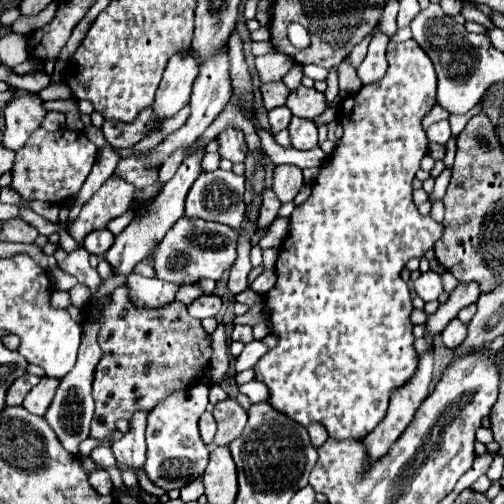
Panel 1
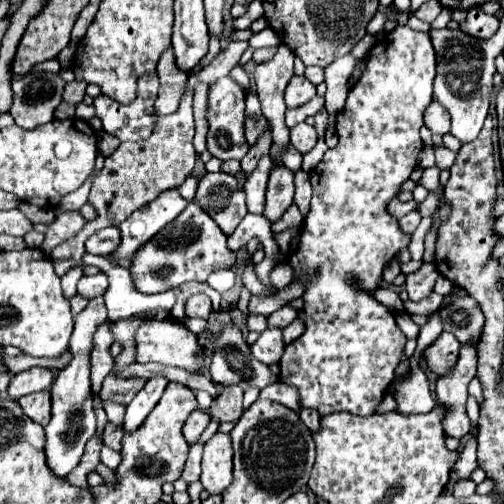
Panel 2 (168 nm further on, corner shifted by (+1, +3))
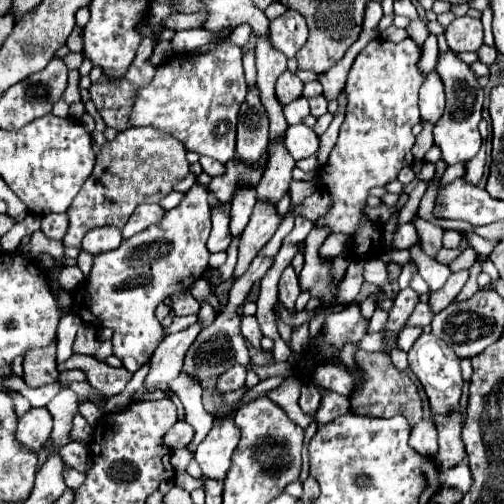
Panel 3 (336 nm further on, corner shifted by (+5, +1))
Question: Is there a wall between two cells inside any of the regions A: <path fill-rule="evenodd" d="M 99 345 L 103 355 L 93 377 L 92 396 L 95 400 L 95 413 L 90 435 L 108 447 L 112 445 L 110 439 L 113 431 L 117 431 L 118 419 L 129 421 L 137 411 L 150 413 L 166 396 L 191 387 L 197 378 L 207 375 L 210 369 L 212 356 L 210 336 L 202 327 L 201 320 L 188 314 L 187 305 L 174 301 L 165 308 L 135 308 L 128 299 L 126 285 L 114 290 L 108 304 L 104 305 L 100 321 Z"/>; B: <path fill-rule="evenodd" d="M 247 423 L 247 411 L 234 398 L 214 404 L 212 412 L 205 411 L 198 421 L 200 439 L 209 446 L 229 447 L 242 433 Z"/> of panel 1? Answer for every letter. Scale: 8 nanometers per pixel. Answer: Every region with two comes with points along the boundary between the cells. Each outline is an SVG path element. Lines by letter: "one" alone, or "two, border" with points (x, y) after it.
A: one
B: two, border (212, 412), (211, 414), (216, 425), (212, 445)

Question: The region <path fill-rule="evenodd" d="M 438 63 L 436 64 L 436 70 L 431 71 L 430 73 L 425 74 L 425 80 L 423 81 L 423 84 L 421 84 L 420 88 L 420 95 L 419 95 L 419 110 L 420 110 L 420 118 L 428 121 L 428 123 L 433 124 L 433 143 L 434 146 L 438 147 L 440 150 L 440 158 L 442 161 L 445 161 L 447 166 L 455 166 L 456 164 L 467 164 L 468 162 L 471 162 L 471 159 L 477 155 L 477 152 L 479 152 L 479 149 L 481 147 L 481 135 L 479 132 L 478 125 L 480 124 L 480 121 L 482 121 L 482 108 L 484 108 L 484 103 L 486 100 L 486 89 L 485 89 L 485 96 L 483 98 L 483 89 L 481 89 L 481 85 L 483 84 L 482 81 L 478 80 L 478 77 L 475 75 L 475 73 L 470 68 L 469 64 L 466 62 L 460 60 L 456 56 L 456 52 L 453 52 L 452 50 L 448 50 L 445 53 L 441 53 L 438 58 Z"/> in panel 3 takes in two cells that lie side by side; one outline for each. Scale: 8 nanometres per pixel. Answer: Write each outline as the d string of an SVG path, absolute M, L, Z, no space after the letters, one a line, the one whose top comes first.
M448 50L445 53L441 53L436 64L436 71L441 76L443 85L445 87L446 94L446 106L443 111L443 115L440 116L439 121L433 125L433 143L434 146L440 150L440 158L445 161L447 166L455 166L456 164L467 164L471 162L471 159L477 155L481 147L481 135L479 132L478 125L482 121L482 108L486 100L486 89L485 96L483 98L483 89L481 89L482 81L478 80L478 77L470 68L469 64L460 60L456 56L456 52Z
M434 70L425 74L419 95L420 118L434 124L439 121L446 106L446 94L439 73Z

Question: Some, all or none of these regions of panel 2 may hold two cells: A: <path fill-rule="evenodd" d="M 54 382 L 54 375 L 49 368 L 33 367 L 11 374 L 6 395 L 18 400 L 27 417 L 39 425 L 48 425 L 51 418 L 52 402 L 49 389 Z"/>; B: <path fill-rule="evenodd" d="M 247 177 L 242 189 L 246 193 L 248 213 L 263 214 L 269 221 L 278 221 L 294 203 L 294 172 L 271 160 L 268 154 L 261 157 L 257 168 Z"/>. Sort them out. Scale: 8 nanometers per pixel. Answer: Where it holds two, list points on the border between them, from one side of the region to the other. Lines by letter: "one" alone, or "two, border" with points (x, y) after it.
A: two, border (48, 390), (30, 392), (18, 400)
B: two, border (275, 162), (269, 171), (263, 213)

